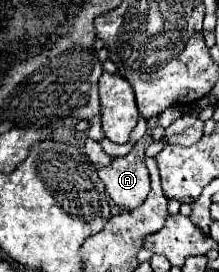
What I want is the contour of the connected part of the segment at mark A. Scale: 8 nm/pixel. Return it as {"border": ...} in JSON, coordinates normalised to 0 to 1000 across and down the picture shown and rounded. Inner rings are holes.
{"border":[[[685,474],[575,577],[530,577],[502,614],[457,614],[447,643],[484,680],[502,732],[548,768],[621,768],[685,710],[685,643],[658,607],[667,540],[749,504],[749,474]]]}

